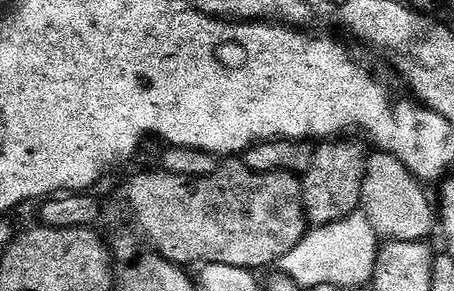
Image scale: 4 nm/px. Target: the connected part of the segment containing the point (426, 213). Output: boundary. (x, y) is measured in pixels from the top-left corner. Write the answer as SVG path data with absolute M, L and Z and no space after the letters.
M380 150L369 157L367 173L364 175L361 207L377 235L411 241L423 241L428 238L426 236L436 228L436 212L433 201L431 204L423 187L425 185L421 179L392 153Z

